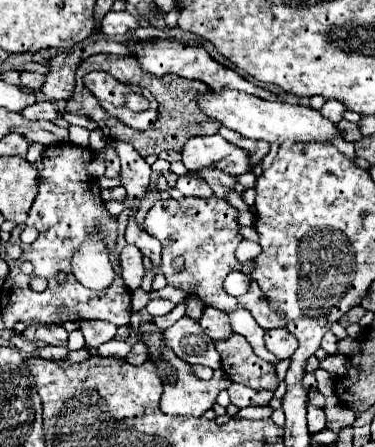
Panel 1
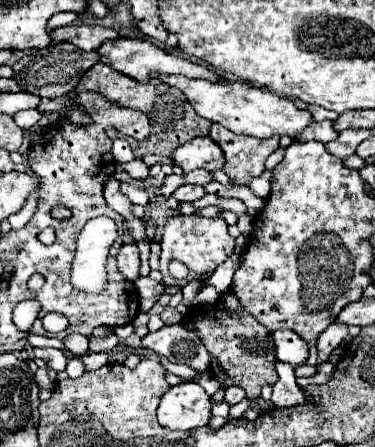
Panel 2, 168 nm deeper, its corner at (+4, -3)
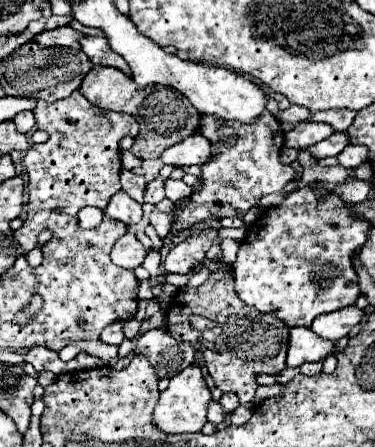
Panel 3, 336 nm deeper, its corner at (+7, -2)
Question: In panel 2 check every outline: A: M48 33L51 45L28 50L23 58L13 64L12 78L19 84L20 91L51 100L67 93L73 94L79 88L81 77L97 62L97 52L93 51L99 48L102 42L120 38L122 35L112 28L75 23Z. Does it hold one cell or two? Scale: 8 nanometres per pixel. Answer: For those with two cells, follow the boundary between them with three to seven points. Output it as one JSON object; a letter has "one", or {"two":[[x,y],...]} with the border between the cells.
{"A":{"two":[[51,44],[67,41],[82,50],[92,51]]}}

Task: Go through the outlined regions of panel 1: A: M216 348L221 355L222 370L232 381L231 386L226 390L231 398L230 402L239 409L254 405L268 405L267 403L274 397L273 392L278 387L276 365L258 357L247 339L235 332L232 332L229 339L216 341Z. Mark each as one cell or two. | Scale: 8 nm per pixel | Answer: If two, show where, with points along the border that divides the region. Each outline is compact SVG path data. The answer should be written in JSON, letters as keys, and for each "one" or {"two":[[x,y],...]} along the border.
{"A":{"two":[[232,382],[240,382],[245,386],[255,389],[268,388],[272,392]]}}

